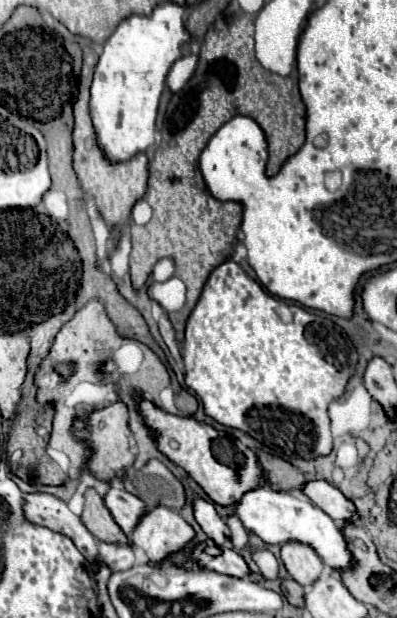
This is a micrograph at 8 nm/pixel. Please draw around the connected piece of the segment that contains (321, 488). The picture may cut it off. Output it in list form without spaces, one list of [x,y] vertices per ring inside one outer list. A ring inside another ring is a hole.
[[[325,479],[307,481],[301,487],[301,491],[303,491],[303,495],[307,495],[319,509],[323,509],[337,523],[343,523],[343,521],[359,523],[359,515],[357,515],[353,503],[337,487],[333,487]]]

